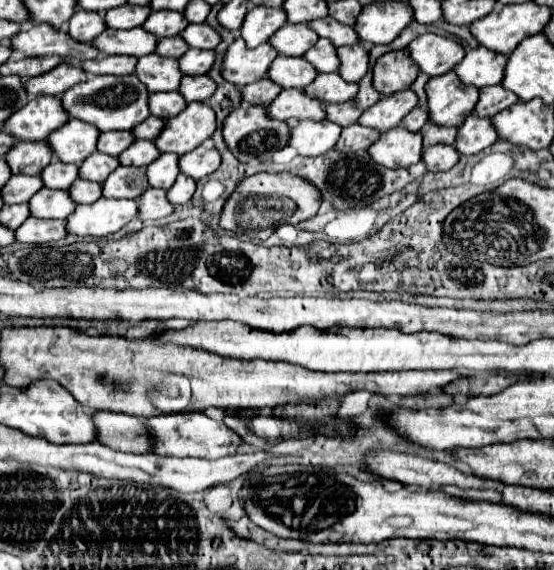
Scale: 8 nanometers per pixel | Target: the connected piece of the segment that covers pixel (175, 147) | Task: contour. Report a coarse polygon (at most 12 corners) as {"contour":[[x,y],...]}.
{"contour":[[206,103],[166,119],[160,151],[184,155],[216,129]]}

